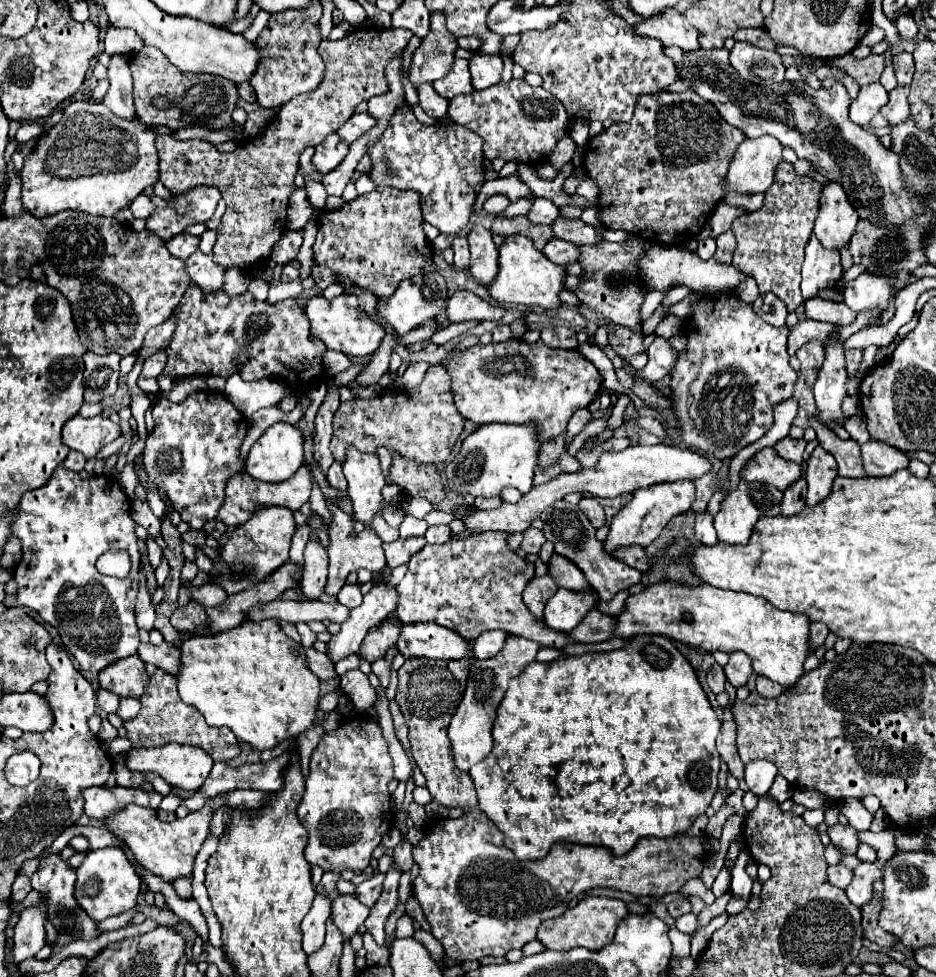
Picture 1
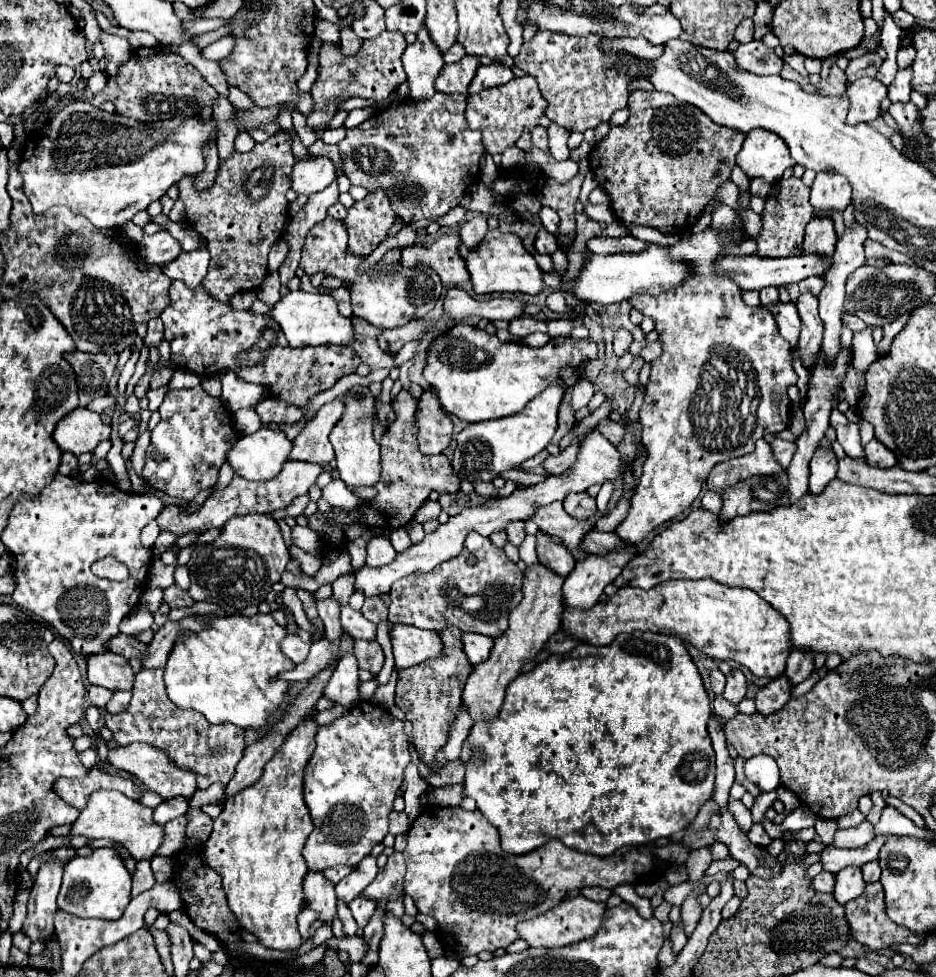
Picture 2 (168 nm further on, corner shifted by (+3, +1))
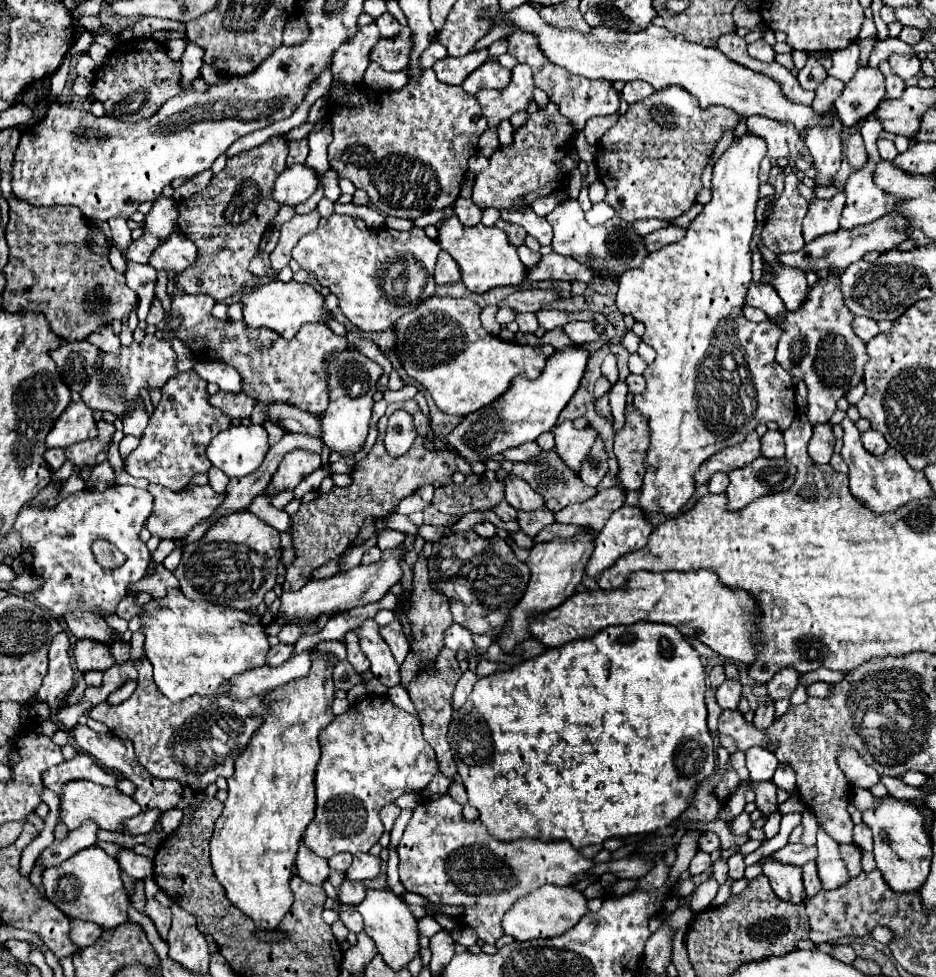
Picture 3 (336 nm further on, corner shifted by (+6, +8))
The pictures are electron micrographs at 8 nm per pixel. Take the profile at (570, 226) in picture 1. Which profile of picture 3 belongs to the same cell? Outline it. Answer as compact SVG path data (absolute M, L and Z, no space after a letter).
M669 224L661 230L655 230L655 232L647 234L645 236L645 246L647 246L647 250L655 252L655 250L667 246L667 244L673 244L675 240L681 240L685 236L685 232L687 232L687 228L677 226L677 224Z

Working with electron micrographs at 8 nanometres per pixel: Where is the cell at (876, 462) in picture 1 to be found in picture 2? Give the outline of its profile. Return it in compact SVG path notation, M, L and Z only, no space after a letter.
M872 439L866 447L864 447L864 453L866 453L866 463L872 465L872 467L880 467L880 469L888 469L888 467L894 467L898 461L896 457L892 455L892 451L888 447L884 447L878 439Z

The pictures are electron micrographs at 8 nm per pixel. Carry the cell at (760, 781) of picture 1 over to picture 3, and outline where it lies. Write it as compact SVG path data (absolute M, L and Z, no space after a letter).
M755 746L755 748L747 750L745 756L747 756L747 768L751 772L753 782L773 780L773 772L775 772L775 768L779 764L773 752L769 752L767 748Z

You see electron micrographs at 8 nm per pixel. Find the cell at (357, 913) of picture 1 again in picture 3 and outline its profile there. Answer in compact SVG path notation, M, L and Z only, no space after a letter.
M355 854L353 864L345 872L349 880L371 880L379 876L379 864L381 860L373 854Z

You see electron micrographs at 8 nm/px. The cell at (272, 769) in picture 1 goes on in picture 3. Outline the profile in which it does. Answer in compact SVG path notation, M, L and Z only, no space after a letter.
M147 810L147 812L141 812L141 814L133 816L131 820L127 820L125 836L137 836L137 834L151 832L155 822L157 822L157 816L159 816L157 810Z

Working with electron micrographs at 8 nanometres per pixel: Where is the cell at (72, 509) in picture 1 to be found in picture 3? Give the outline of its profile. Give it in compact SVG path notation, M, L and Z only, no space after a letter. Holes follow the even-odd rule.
M119 484L109 486L105 492L81 490L49 510L41 504L25 506L13 528L21 534L23 548L29 548L35 556L31 570L45 580L43 588L33 594L35 600L55 616L63 616L67 610L77 608L85 608L101 616L113 614L121 598L127 594L127 586L141 580L149 566L149 550L139 540L139 532L145 526L151 508L153 496L147 490ZM97 538L109 540L121 552L127 552L127 562L117 570L101 568L91 552L91 544ZM79 596L83 596L83 602L77 600Z

